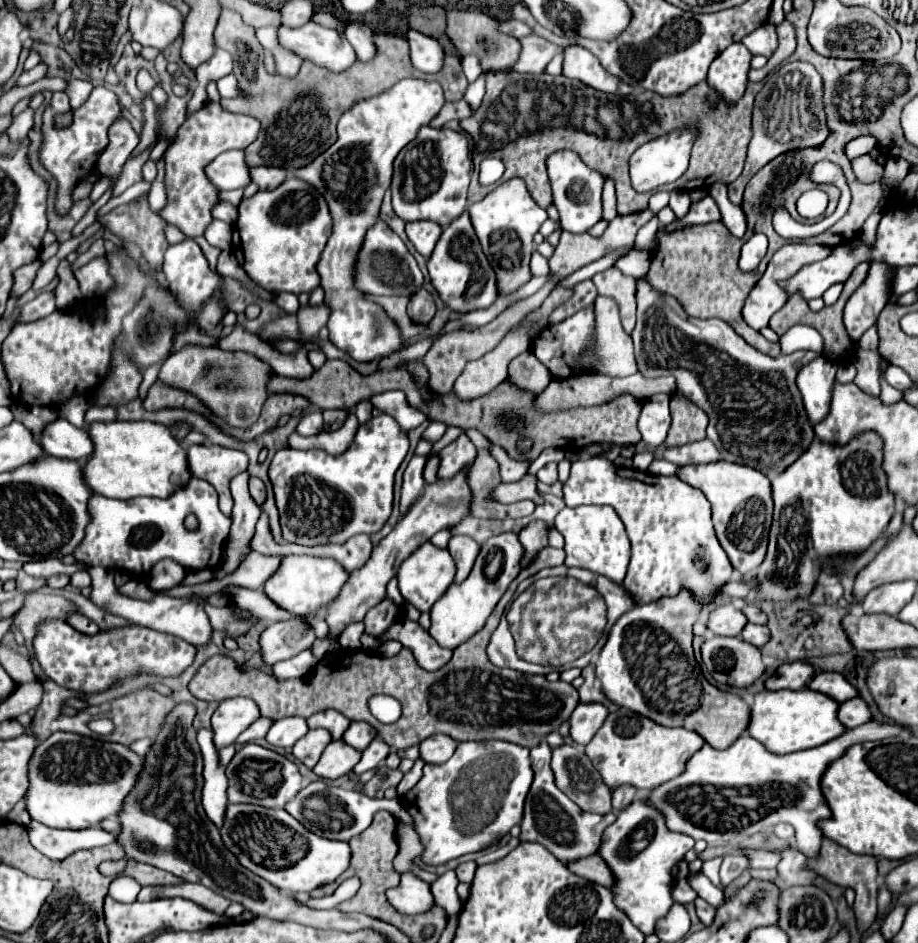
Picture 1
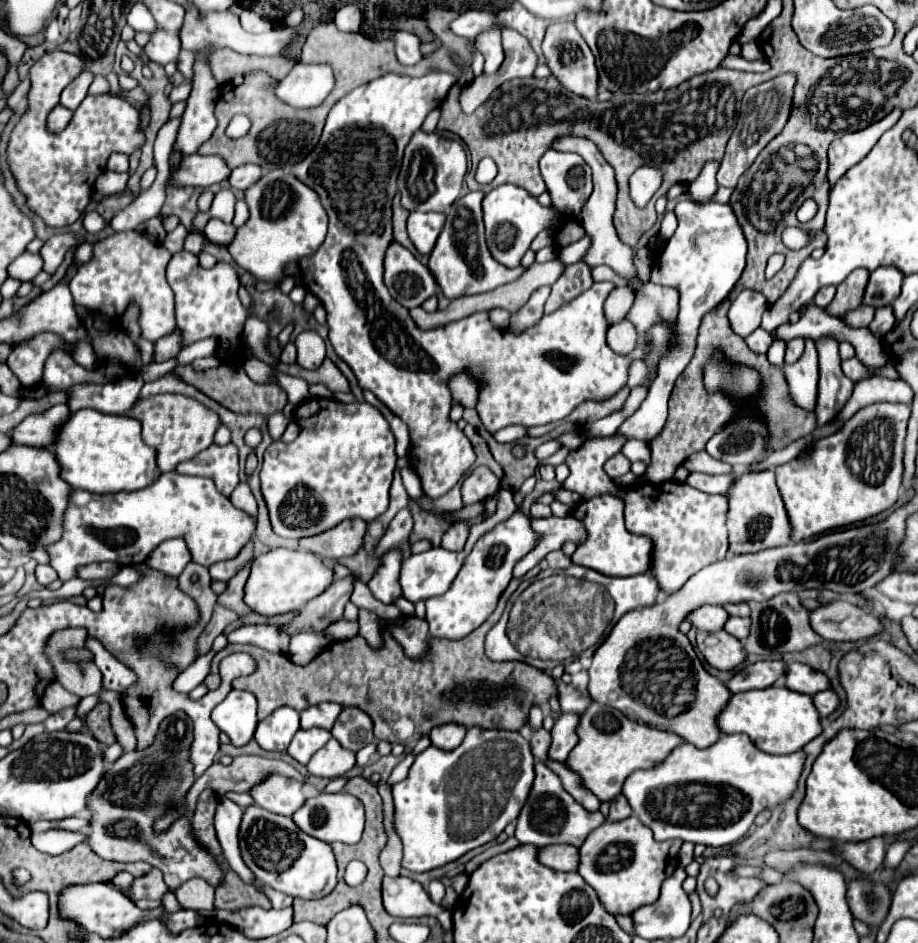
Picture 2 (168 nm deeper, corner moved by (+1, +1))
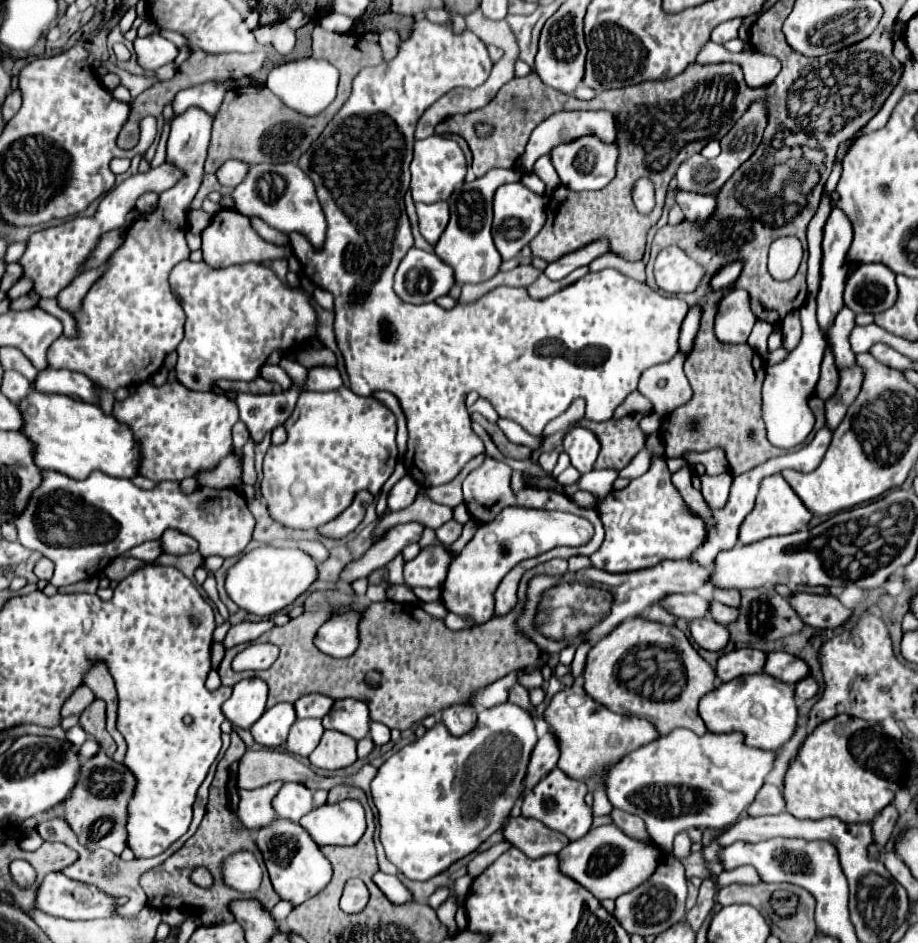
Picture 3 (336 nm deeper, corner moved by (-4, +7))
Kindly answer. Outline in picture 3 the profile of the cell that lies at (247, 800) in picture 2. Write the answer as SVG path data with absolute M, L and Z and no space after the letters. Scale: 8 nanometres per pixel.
M277 781L273 785L265 785L265 787L259 787L253 791L245 791L245 789L237 787L237 795L241 799L237 815L247 829L257 831L261 825L269 825L269 821L273 821L273 817L277 817L273 813L271 799L277 795L281 785L283 783Z

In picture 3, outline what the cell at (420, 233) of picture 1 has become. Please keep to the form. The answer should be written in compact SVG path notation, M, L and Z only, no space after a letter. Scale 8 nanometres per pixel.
M439 201L439 203L417 203L417 217L419 217L419 231L421 235L435 245L443 233L443 229L447 227L449 221L449 205L447 201Z

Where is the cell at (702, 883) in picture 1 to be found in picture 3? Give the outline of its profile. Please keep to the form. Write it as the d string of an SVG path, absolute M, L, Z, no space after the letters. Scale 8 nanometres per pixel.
M679 833L673 841L673 855L675 857L689 857L691 855L691 839L687 833Z

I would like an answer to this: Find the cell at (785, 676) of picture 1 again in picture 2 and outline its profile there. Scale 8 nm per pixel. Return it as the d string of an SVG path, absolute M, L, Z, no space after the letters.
M758 661L758 663L744 667L742 671L738 671L726 683L726 687L730 689L730 693L764 689L764 687L770 687L770 685L782 681L784 671L786 671L786 663L782 663L782 661Z

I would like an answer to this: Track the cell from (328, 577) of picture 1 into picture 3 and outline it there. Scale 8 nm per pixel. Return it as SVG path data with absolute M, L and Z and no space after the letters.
M263 545L245 553L227 573L225 589L229 597L245 611L259 617L269 617L283 607L291 605L299 595L303 595L319 579L317 561L297 547L271 547Z

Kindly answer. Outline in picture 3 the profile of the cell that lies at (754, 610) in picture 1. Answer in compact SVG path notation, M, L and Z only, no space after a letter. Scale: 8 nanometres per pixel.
M715 589L713 599L729 607L741 607L741 593L737 589Z

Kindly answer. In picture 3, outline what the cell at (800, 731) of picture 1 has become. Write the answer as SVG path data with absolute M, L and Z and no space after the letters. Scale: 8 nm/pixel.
M767 673L739 677L737 681L723 683L701 699L699 713L711 733L743 731L747 745L765 751L781 749L797 729L797 701L793 685L777 681Z

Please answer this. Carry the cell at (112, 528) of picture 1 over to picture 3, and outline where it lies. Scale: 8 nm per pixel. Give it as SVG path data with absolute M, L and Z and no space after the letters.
M45 473L45 481L41 483L41 489L33 495L31 509L17 521L19 531L19 543L27 547L29 551L39 551L41 555L49 557L55 563L55 577L51 579L51 585L71 585L83 579L89 579L93 575L99 575L115 557L119 557L125 549L131 549L145 541L159 539L167 529L177 529L181 533L187 533L197 539L199 553L203 557L221 555L221 557L235 557L241 555L247 543L251 541L253 529L255 529L255 517L251 515L247 507L247 499L237 489L207 489L197 487L193 493L185 493L181 489L179 481L161 481L155 483L151 491L139 489L129 479L117 479L117 477L105 477L105 473L93 473L93 477L87 477L85 481L73 481L69 477L61 477L61 473Z

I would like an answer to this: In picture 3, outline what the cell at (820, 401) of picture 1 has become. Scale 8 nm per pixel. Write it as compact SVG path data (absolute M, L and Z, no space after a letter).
M809 297L799 311L803 323L801 343L783 361L767 367L767 377L763 383L763 421L767 427L767 439L775 447L783 449L791 449L803 443L813 429L815 417L809 409L809 397L815 393L819 381L819 367L825 353L825 339L815 317L815 299Z

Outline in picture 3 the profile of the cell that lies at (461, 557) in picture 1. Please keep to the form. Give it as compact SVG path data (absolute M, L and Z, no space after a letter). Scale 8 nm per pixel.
M453 519L453 521L447 521L445 525L441 525L435 533L437 533L437 539L443 545L451 545L451 543L455 543L461 537L461 531L463 531L463 525Z

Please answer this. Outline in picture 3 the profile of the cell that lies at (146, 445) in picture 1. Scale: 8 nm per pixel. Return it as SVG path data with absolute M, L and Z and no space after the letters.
M31 391L29 397L19 403L19 409L25 417L23 433L37 445L37 465L41 465L41 469L57 471L77 481L89 477L93 471L119 479L139 475L143 455L133 431L101 407L65 395Z

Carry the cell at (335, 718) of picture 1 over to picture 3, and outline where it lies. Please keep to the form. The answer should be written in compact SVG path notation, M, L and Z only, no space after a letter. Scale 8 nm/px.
M311 693L311 695L305 695L305 697L295 701L295 711L297 711L299 719L309 719L309 717L323 719L331 711L333 703L335 701L331 697L327 697L327 695Z

